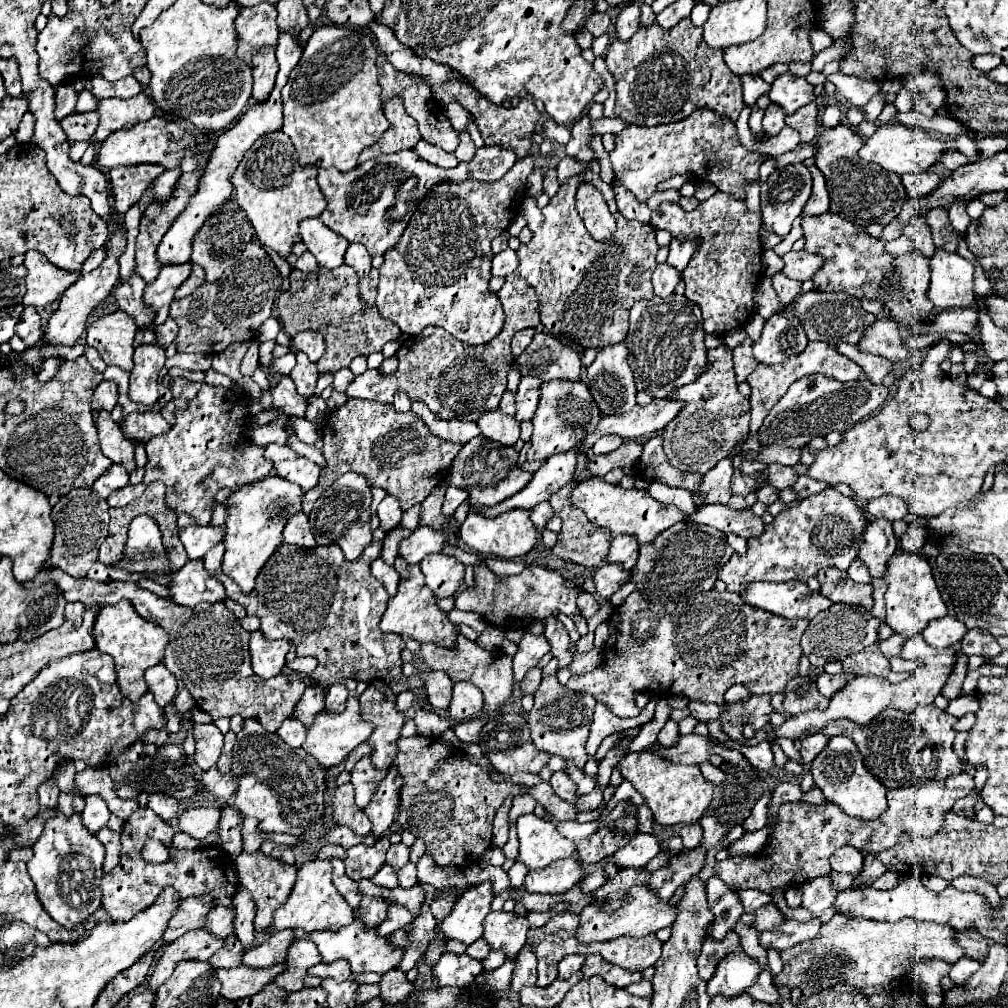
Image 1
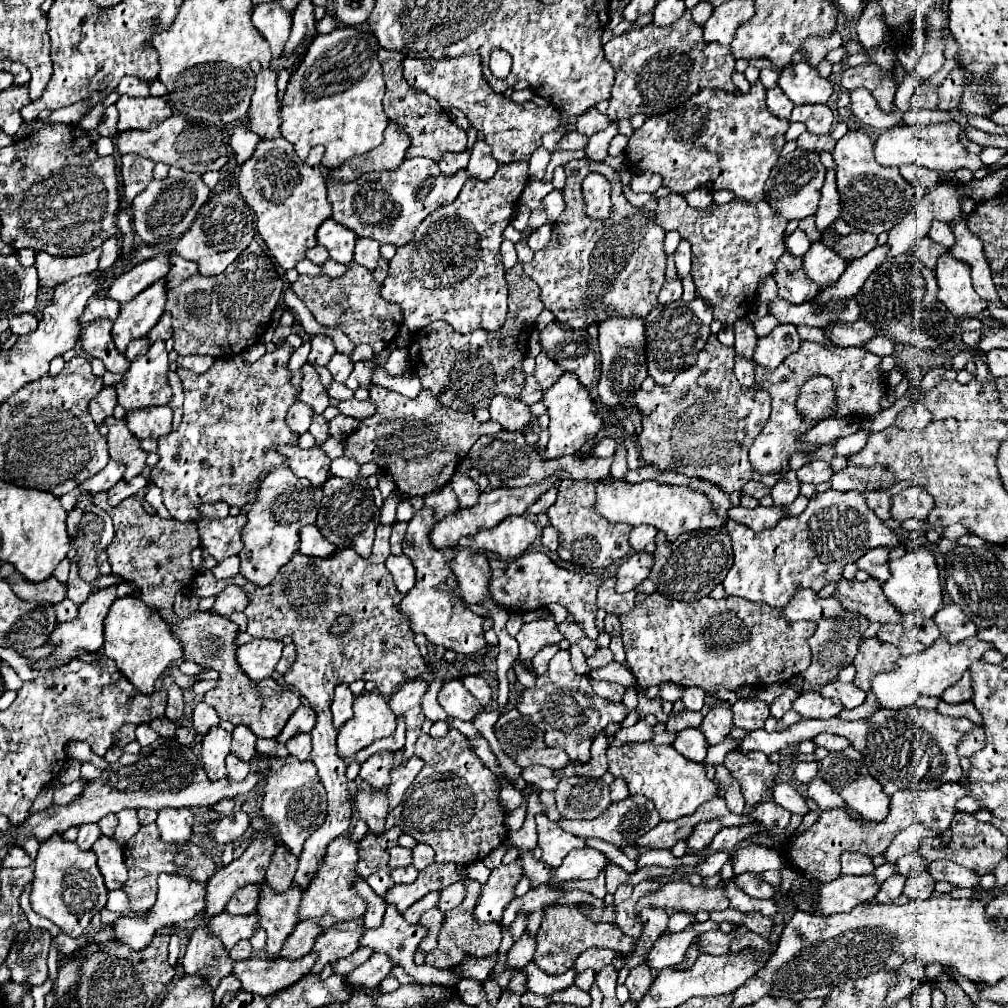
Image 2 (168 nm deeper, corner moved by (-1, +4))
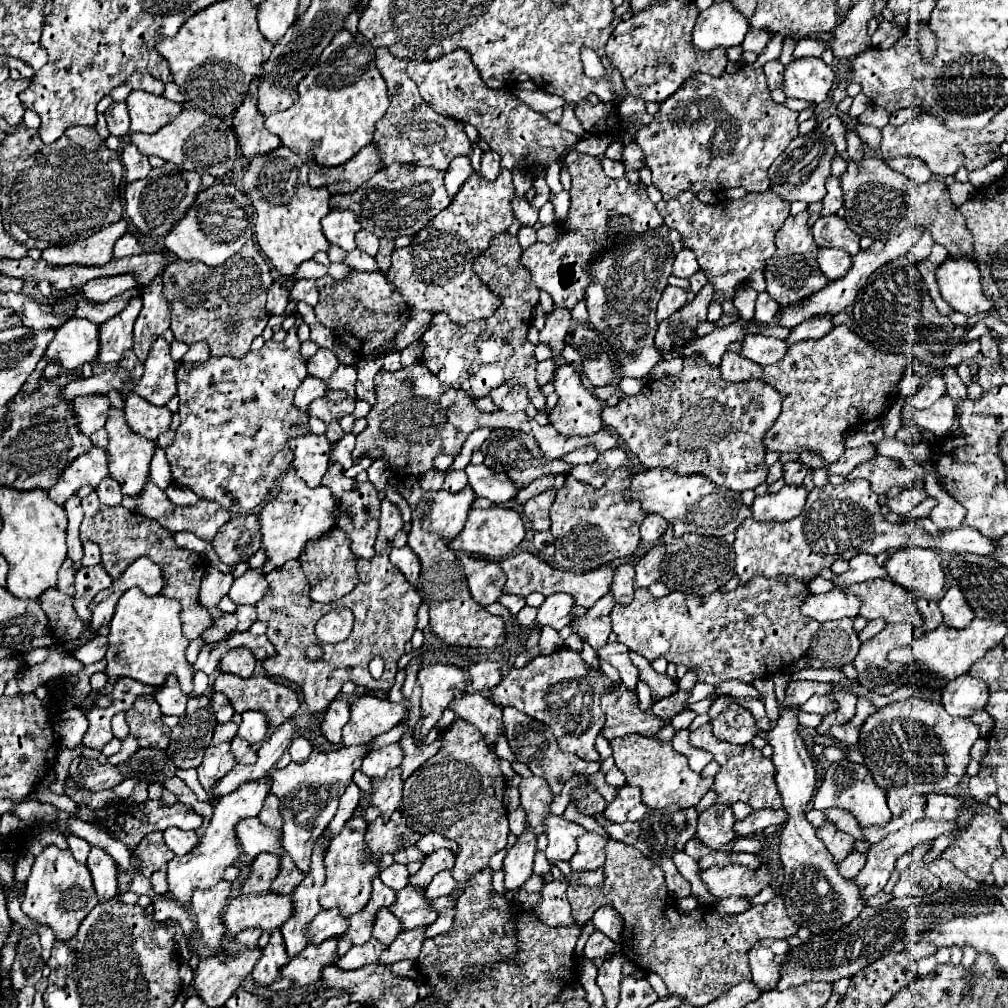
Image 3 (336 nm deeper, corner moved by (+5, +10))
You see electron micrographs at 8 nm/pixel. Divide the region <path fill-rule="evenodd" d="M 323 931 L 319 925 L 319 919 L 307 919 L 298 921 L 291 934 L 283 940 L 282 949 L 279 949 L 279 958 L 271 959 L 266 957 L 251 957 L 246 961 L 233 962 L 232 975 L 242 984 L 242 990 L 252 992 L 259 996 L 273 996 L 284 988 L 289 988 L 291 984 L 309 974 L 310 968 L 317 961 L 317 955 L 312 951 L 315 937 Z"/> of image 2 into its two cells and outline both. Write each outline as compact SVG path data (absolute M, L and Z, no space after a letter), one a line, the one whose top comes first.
M319 919L298 921L293 932L283 940L282 949L279 949L279 958L296 960L308 955L314 947L315 937L322 931Z
M314 951L296 960L251 957L246 961L233 962L232 975L242 983L242 990L259 996L273 996L309 974L316 961Z

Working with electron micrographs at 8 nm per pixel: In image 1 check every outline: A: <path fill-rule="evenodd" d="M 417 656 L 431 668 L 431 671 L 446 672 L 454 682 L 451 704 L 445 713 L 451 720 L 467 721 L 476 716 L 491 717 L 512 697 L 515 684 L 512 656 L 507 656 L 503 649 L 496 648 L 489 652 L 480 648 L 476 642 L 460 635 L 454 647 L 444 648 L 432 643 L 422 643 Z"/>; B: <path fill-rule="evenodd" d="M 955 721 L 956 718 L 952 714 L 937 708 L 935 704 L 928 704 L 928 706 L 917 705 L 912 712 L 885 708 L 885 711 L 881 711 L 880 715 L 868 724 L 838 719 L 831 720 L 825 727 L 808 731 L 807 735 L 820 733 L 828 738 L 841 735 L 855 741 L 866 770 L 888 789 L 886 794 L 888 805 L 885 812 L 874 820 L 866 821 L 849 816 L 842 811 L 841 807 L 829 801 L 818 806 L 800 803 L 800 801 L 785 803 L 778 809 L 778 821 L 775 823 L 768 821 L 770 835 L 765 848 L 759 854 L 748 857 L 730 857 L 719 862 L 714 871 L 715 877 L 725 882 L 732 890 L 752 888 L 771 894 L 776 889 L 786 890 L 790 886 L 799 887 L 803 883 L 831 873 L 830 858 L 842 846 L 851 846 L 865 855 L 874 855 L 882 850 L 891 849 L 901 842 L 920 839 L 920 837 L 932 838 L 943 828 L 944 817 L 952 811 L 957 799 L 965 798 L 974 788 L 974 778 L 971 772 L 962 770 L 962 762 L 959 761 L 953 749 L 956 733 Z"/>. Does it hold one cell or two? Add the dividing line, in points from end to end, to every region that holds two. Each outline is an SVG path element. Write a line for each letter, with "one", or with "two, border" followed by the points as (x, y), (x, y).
A: two, border (454, 683), (468, 680), (480, 690), (483, 694), (483, 707), (481, 709), (483, 715)
B: two, border (963, 771), (944, 779), (927, 779), (920, 783), (914, 783), (911, 786), (888, 789)

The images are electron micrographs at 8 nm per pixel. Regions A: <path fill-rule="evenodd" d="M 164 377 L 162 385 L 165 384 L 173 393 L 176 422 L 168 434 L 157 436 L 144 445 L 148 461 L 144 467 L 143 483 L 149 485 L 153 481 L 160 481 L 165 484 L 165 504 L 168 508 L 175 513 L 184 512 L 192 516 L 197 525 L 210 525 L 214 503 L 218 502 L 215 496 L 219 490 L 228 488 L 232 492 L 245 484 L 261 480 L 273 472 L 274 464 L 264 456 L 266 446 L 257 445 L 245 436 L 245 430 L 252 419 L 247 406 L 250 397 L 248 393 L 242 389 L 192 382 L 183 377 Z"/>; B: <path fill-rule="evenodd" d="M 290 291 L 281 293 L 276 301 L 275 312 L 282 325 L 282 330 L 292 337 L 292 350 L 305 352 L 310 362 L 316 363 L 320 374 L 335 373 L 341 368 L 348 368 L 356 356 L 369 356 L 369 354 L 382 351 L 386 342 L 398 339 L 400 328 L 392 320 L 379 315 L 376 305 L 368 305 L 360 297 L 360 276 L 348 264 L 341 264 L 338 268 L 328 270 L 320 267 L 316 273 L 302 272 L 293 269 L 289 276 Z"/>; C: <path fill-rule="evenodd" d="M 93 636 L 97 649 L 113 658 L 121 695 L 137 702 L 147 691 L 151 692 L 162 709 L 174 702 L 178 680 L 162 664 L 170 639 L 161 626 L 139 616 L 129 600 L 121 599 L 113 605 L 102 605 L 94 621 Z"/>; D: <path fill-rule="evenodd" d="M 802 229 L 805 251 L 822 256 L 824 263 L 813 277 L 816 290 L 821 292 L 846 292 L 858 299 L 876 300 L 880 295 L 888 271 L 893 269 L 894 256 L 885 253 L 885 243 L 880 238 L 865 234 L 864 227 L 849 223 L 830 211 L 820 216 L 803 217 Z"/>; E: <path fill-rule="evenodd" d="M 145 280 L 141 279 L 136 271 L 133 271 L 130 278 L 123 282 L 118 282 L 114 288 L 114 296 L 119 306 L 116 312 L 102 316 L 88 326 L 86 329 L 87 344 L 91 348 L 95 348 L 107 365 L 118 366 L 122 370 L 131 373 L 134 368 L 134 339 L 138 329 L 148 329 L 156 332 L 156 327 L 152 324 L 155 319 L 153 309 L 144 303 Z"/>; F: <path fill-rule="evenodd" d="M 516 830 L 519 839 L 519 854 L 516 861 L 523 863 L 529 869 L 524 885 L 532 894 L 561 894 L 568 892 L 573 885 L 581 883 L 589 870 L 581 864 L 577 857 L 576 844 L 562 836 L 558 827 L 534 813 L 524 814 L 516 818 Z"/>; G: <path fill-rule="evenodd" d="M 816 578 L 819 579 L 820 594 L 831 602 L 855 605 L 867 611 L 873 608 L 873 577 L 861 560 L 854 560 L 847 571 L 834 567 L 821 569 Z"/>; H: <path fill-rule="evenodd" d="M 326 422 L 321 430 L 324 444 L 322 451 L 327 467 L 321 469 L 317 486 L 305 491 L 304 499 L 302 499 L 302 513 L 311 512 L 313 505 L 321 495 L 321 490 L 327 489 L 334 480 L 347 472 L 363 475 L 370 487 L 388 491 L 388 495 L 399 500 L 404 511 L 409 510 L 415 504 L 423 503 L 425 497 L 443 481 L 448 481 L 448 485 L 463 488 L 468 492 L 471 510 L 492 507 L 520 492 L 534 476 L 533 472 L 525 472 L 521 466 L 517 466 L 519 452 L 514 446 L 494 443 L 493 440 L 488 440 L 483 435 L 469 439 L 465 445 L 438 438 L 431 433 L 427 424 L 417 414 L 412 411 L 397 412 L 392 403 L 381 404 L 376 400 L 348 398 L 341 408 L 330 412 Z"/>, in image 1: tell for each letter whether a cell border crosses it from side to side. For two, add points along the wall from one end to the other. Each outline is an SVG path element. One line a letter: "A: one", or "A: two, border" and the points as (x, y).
A: one
B: two, border (292, 337), (301, 331), (316, 331), (325, 342), (325, 351), (317, 362)
C: two, border (161, 664), (156, 663), (152, 665), (144, 673), (143, 677), (148, 690)
D: one
E: two, border (119, 310), (127, 313), (134, 320), (138, 328)
F: two, border (576, 856), (562, 857), (552, 861), (545, 867), (529, 871)
G: two, border (846, 571), (854, 580), (870, 583)
H: two, border (464, 445), (452, 459), (445, 478), (446, 480)

